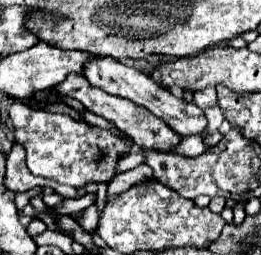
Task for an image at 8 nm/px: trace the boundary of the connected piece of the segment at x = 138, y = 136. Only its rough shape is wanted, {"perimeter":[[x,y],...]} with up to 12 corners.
{"perimeter":[[71,73],[55,91],[113,123],[141,149],[173,151],[181,135],[145,107]]}

